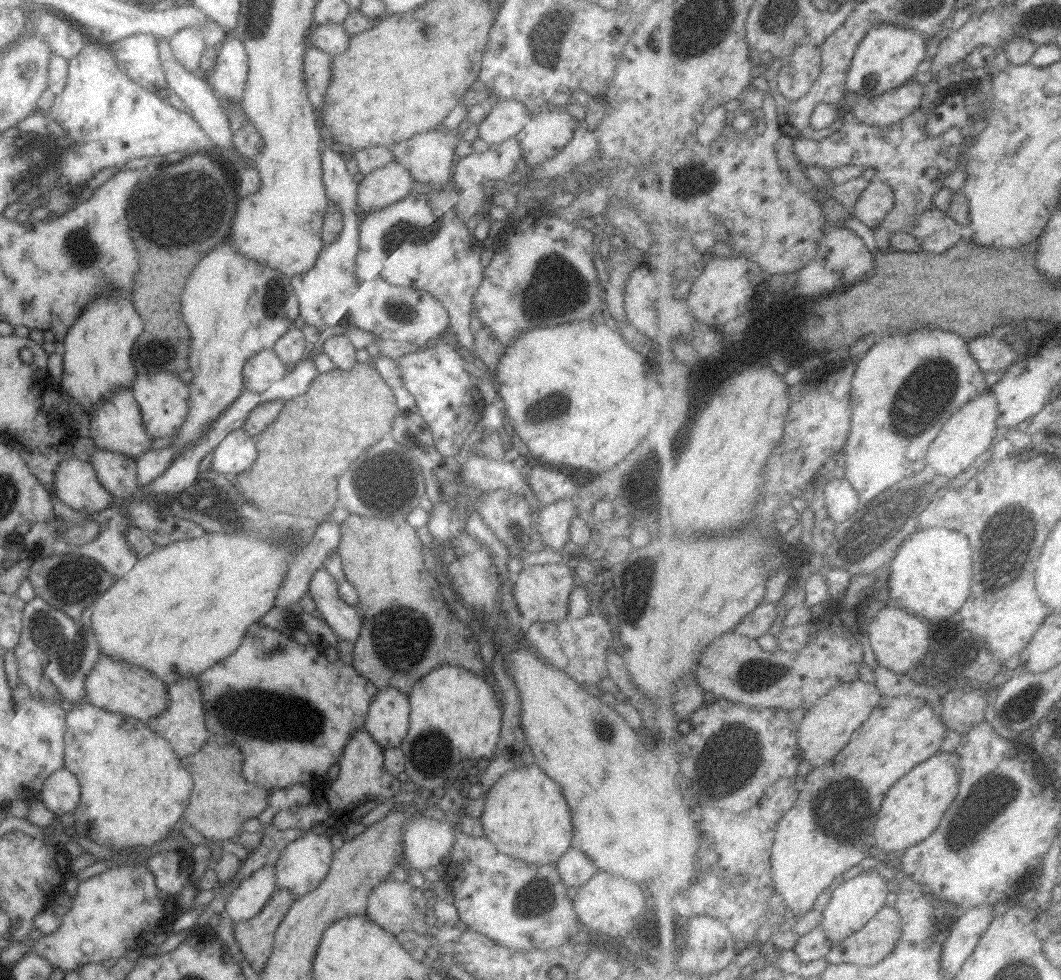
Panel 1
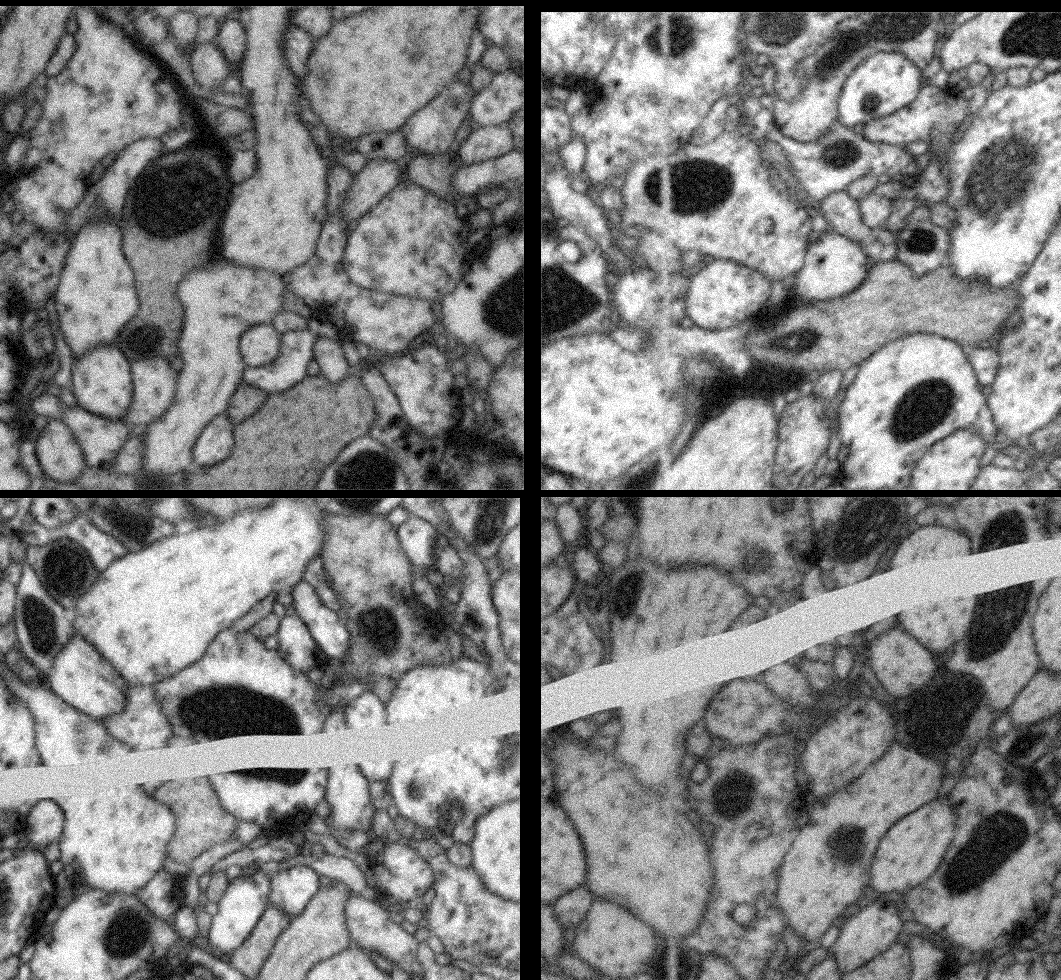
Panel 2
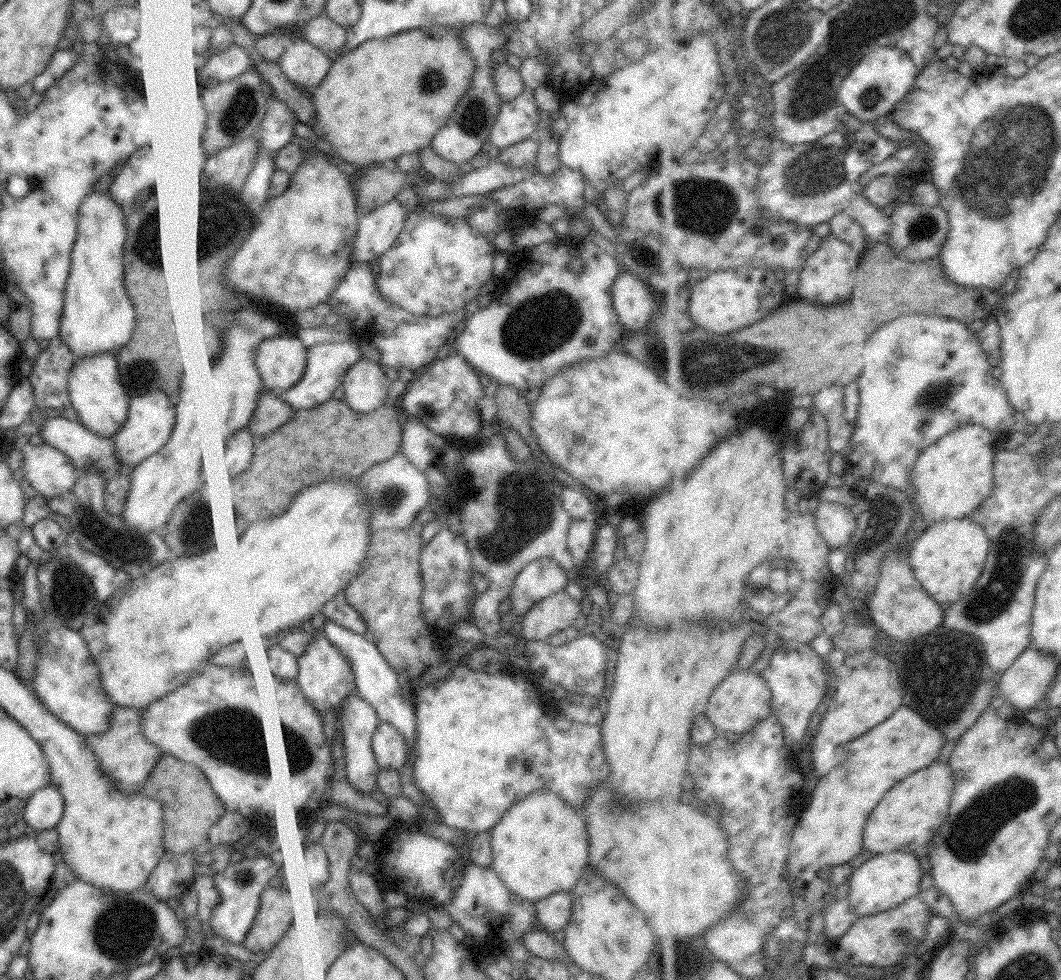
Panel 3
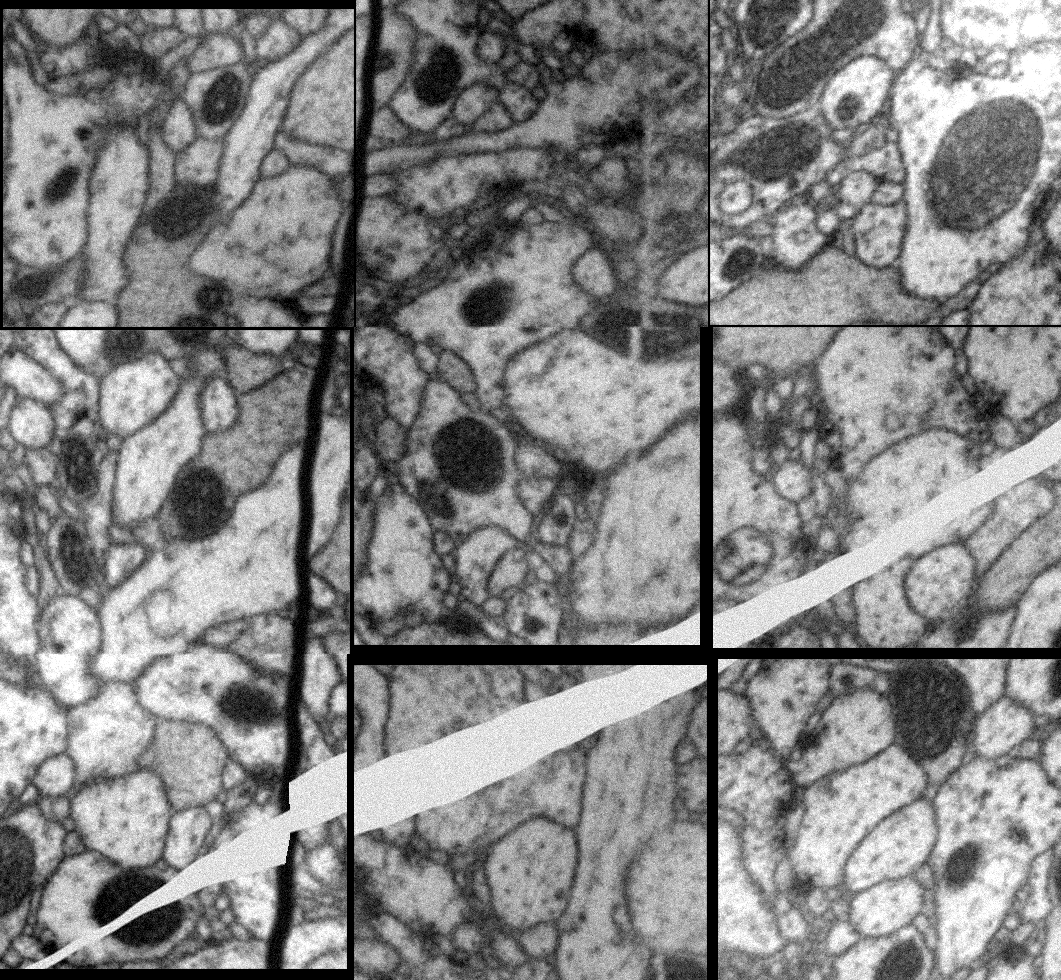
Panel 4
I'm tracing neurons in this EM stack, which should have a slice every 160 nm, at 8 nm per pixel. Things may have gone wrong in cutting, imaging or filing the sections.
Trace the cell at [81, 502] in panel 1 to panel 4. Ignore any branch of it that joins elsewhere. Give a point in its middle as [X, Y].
[30, 424]

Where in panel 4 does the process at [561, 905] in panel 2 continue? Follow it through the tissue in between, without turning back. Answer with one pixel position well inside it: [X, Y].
[539, 942]

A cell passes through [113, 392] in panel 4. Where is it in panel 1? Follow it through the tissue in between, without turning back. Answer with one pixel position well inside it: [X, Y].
[163, 400]

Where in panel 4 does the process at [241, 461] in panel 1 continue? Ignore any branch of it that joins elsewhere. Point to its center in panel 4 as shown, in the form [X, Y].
[218, 405]

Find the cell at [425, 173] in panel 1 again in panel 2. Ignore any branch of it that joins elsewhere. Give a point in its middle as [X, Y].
[431, 130]

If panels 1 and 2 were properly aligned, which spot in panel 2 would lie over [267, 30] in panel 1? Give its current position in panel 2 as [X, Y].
[265, 13]

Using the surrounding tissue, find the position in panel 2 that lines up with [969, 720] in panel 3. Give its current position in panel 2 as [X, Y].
[962, 765]

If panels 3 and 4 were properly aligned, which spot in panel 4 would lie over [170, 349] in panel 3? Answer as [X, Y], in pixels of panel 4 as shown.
[179, 313]

